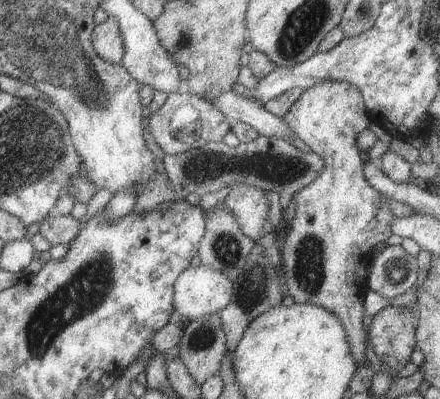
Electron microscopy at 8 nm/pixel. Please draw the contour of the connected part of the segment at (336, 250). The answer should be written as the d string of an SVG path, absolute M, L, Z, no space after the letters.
M326 80L319 84L314 84L309 88L301 91L300 97L290 106L290 109L283 115L284 121L288 124L288 127L291 127L291 130L294 132L295 137L301 139L318 157L318 159L323 161L323 167L321 172L316 176L314 181L310 182L307 186L304 186L302 189L299 189L295 192L291 201L294 203L294 218L290 221L288 225L288 233L284 237L284 242L280 248L281 255L281 268L279 269L281 279L286 285L288 290L288 295L291 296L294 302L299 304L312 304L315 306L325 307L328 311L331 311L336 318L342 323L347 337L347 342L349 343L349 353L353 357L356 365L358 362L366 360L364 357L364 328L362 327L362 317L363 315L363 299L365 292L369 289L367 284L367 267L371 265L372 260L372 251L374 246L377 243L383 241L386 242L386 239L390 237L391 229L390 224L394 219L394 214L392 210L388 207L387 201L383 198L383 195L376 191L363 176L363 153L360 152L358 146L356 145L357 135L363 130L369 127L369 114L367 113L366 106L363 102L362 94L360 90L351 83L345 81L334 81Z

